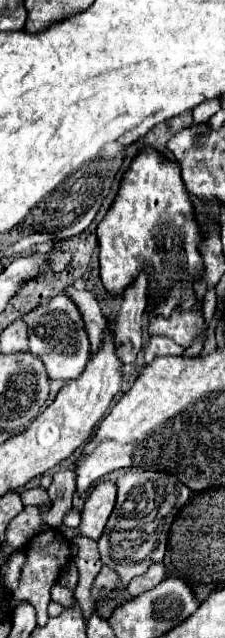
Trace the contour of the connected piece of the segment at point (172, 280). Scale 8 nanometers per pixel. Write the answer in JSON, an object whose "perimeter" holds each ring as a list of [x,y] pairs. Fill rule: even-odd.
{"perimeter":[[[151,146],[139,150],[119,184],[109,212],[97,226],[97,238],[101,280],[109,292],[121,294],[145,270],[151,276],[149,292],[155,290],[157,296],[165,296],[159,314],[169,316],[175,306],[193,308],[195,292],[191,280],[203,268],[197,252],[199,228],[193,220],[193,206],[185,194],[181,168],[175,160],[165,158]]]}

